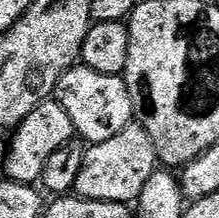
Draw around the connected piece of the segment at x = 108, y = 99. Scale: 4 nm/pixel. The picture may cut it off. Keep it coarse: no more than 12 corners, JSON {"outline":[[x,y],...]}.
{"outline":[[77,64],[54,98],[88,144],[134,122],[119,74]]}

